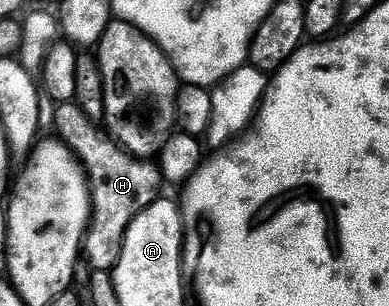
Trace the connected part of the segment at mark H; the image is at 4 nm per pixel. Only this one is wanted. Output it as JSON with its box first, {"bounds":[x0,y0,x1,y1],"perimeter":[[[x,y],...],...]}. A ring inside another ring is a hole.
{"bounds":[54,103,164,270],"perimeter":[[[62,103],[54,113],[54,129],[57,140],[62,141],[82,162],[82,168],[90,182],[90,223],[86,226],[84,238],[84,257],[90,260],[91,270],[113,270],[120,259],[124,247],[126,232],[136,215],[143,213],[153,201],[159,200],[161,189],[164,189],[162,170],[153,160],[139,159],[133,153],[126,152],[113,137],[107,135],[97,124],[90,121],[88,115],[77,103]]]}

